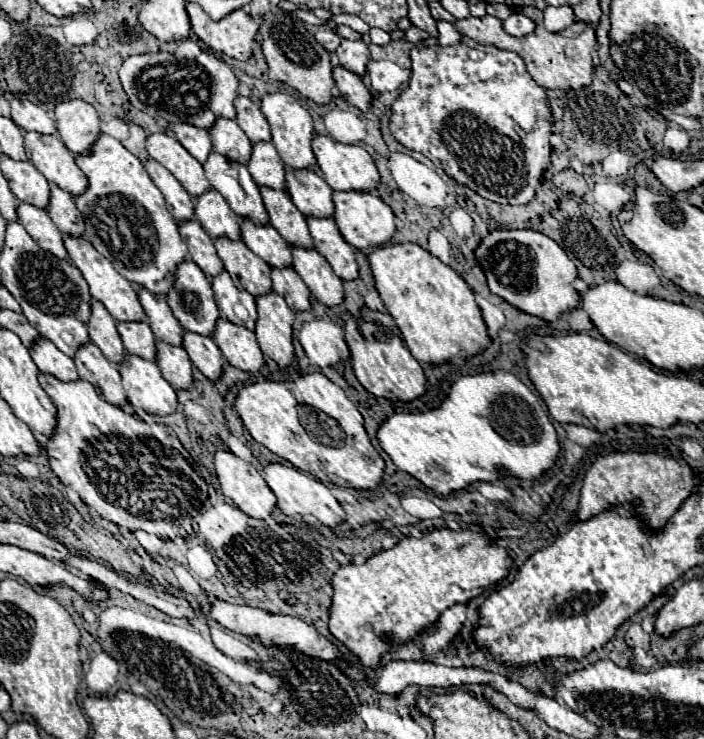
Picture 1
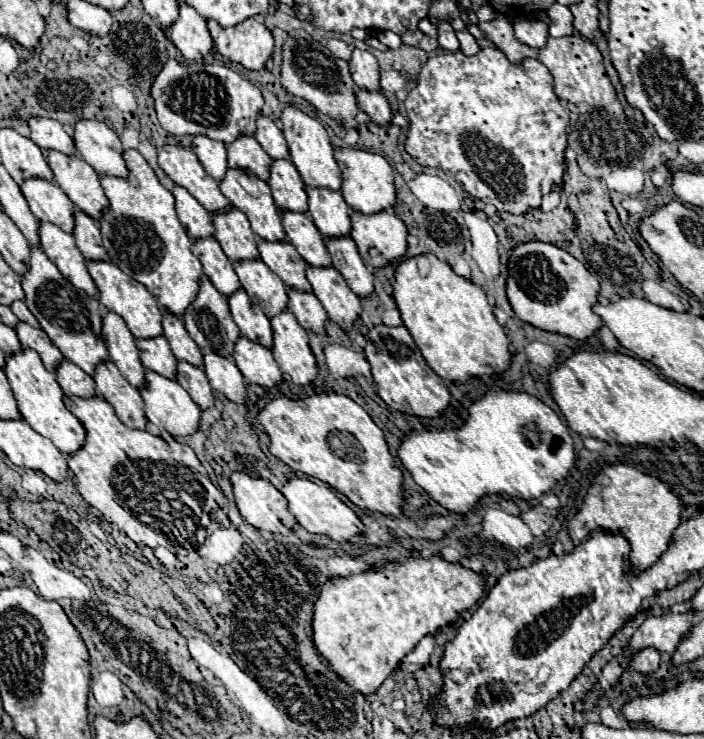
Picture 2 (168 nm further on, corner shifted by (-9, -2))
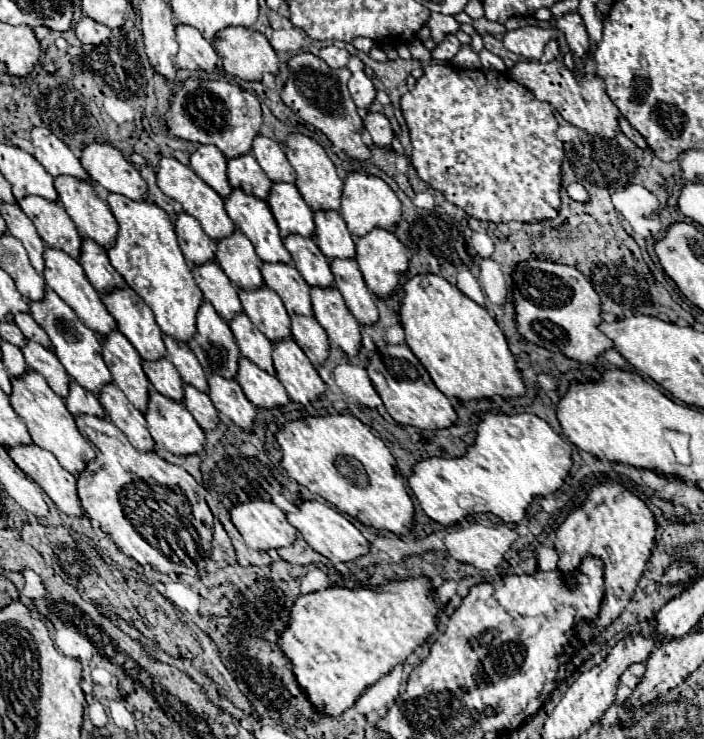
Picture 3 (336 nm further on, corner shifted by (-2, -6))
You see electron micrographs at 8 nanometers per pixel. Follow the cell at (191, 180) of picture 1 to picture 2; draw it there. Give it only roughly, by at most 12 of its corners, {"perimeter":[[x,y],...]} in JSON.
{"perimeter":[[158,150],[158,166],[210,214],[230,210],[192,150]]}

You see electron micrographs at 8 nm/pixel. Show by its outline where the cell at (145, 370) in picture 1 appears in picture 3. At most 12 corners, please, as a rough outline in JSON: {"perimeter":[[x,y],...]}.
{"perimeter":[[153,388],[145,420],[173,454],[199,454],[205,432],[181,402]]}

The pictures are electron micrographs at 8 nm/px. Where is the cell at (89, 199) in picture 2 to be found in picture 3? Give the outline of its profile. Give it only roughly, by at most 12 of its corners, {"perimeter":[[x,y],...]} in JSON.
{"perimeter":[[57,176],[55,190],[83,236],[103,248],[119,224],[93,182]]}

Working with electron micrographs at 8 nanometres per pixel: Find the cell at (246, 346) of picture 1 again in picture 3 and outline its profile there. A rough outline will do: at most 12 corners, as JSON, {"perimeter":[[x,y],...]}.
{"perimeter":[[245,356],[235,380],[255,406],[289,402],[283,384]]}

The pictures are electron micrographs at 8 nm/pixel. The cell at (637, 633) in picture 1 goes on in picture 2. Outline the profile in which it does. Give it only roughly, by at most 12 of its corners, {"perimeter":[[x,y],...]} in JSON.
{"perimeter":[[644,648],[630,660],[638,674],[652,674],[660,666],[660,654]]}

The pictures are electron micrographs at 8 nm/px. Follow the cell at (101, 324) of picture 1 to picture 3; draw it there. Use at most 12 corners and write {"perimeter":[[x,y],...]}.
{"perimeter":[[119,330],[103,336],[113,382],[145,412],[149,380],[141,356]]}

